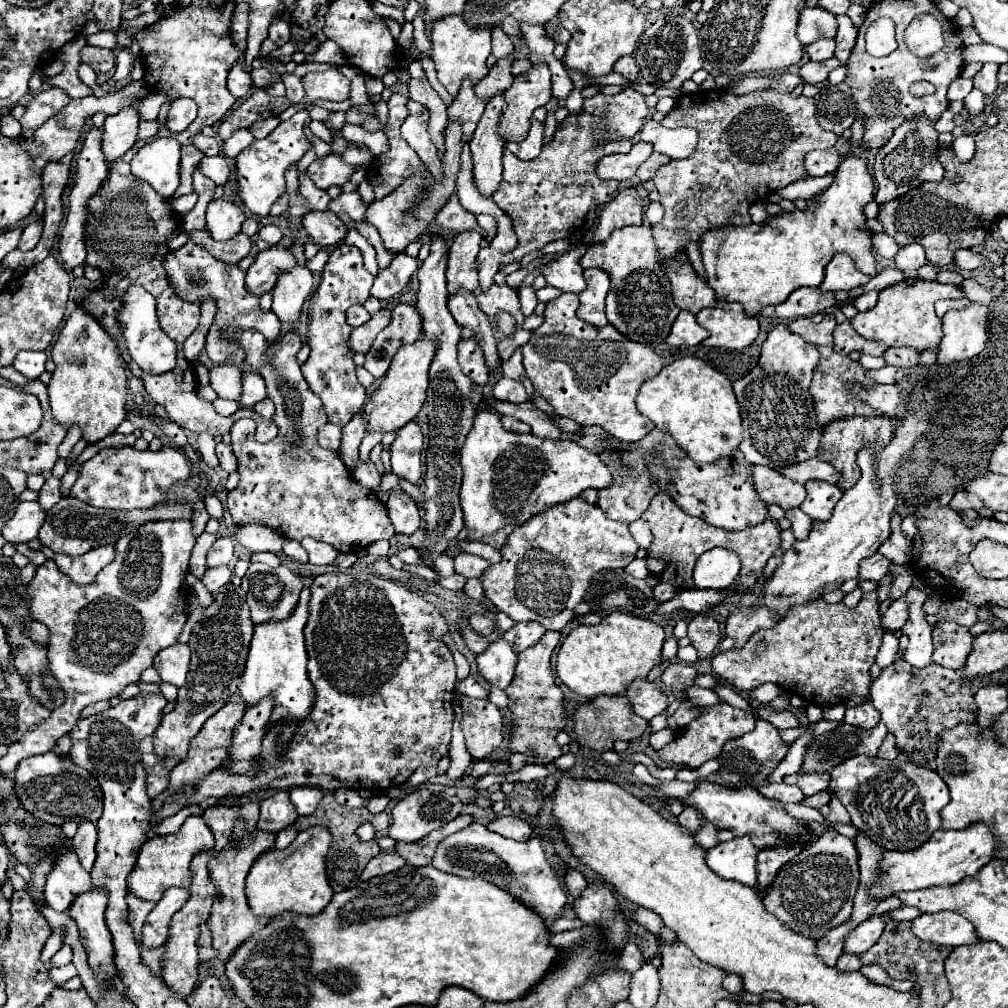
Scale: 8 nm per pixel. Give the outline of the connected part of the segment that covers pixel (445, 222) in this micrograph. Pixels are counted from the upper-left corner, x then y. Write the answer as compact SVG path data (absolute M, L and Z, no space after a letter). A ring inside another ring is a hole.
M456 192L450 196L450 200L444 204L444 208L438 212L436 224L438 224L440 228L448 228L448 230L456 230L456 232L476 230L476 232L480 232L484 238L488 236L488 232L478 226L476 216L470 214L468 210L464 210L464 208L460 206Z

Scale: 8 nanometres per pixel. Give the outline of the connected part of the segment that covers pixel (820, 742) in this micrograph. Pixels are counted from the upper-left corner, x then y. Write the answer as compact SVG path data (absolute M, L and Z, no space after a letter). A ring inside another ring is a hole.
M842 722L834 730L812 738L812 742L806 748L804 762L798 774L830 772L840 762L858 754L876 756L886 734L888 730L882 722L872 730L862 730L852 724Z

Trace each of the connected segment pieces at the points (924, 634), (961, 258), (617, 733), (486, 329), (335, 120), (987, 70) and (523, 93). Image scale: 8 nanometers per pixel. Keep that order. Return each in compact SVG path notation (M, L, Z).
M910 588L904 596L908 604L908 620L900 630L910 638L904 660L916 668L924 668L928 662L932 662L932 626L926 622L922 608L926 598L928 594L918 588Z
M956 250L954 264L960 270L976 270L978 266L984 266L984 260L980 258L980 254L976 254L972 250Z
M598 696L596 700L578 706L574 716L574 732L580 746L592 748L596 752L608 752L612 750L616 740L632 742L644 734L648 728L648 722L634 714L632 704L626 696Z
M460 290L460 294L450 296L448 308L450 308L450 314L460 322L462 328L470 328L474 332L472 338L476 338L476 342L480 342L488 370L496 372L500 368L502 360L498 356L496 340L492 336L494 330L492 330L488 318L484 316L484 312L476 306L476 298L472 298L466 290Z
M332 112L330 116L323 122L330 130L333 129L336 132L340 132L345 124L345 113Z
M984 64L982 70L974 76L974 88L978 88L986 98L992 96L998 88L996 74L998 74L998 64Z
M532 66L526 74L516 76L514 84L504 94L498 128L498 134L504 138L504 142L522 142L528 136L532 112L540 106L546 106L550 96L548 66Z

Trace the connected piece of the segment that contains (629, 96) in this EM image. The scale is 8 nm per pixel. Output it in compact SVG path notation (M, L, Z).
M624 88L620 94L614 96L596 94L592 98L586 98L582 110L608 122L608 140L634 138L648 116L644 94L636 92L634 88Z

